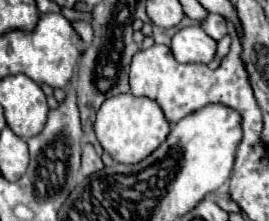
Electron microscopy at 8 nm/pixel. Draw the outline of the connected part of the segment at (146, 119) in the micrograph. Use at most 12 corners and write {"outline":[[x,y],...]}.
{"outline":[[123,93],[97,111],[95,135],[123,165],[149,157],[171,127],[161,107]]}

